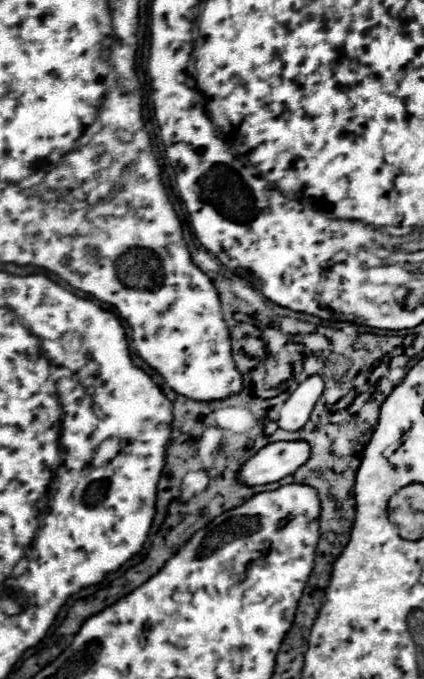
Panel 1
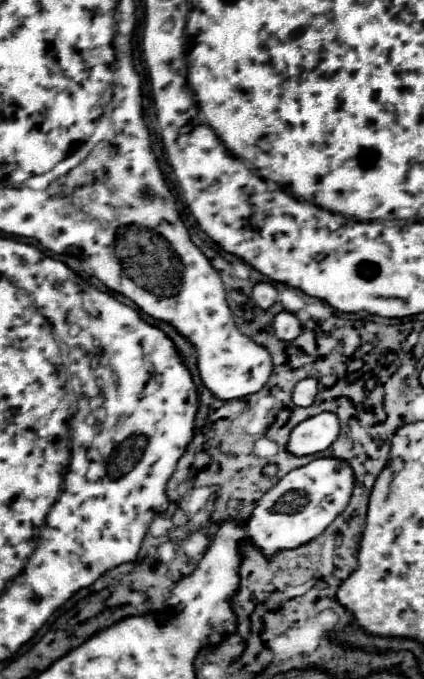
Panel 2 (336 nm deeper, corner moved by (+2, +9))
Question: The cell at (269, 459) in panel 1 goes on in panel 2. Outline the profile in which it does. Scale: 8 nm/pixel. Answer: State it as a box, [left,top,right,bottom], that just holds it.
[285,413,339,455]

